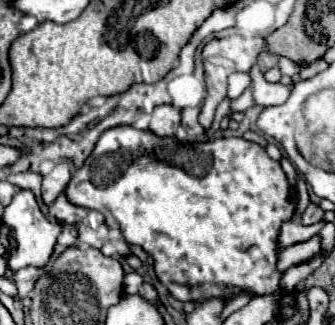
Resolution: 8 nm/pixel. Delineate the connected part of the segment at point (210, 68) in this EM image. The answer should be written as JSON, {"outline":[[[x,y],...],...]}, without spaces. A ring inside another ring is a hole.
{"outline":[[[228,36],[228,38],[214,38],[210,40],[204,48],[202,48],[202,62],[204,62],[204,80],[206,80],[206,100],[204,106],[198,114],[198,122],[202,124],[204,130],[208,130],[212,126],[214,120],[214,110],[216,106],[226,98],[226,90],[228,90],[228,76],[232,72],[246,72],[246,68],[250,68],[250,64],[256,62],[256,56],[260,54],[260,48],[264,46],[264,38],[254,36],[254,38],[242,38],[242,36]]]}

